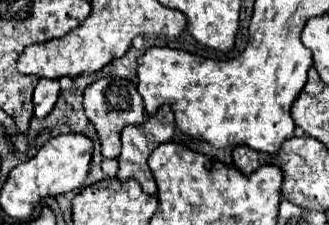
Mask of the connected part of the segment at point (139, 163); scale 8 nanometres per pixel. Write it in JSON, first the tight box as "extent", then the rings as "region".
{"extent":[118,105,174,195],"region":[[[162,105],[154,115],[146,117],[144,123],[140,125],[126,125],[122,129],[122,153],[118,157],[118,163],[120,163],[120,169],[118,169],[118,179],[120,181],[126,181],[126,179],[136,179],[140,185],[142,185],[142,191],[148,193],[148,195],[154,195],[156,193],[156,181],[152,177],[152,171],[148,167],[148,157],[150,153],[160,145],[160,143],[166,143],[172,139],[172,133],[174,133],[174,115],[170,111],[170,107]]]}

